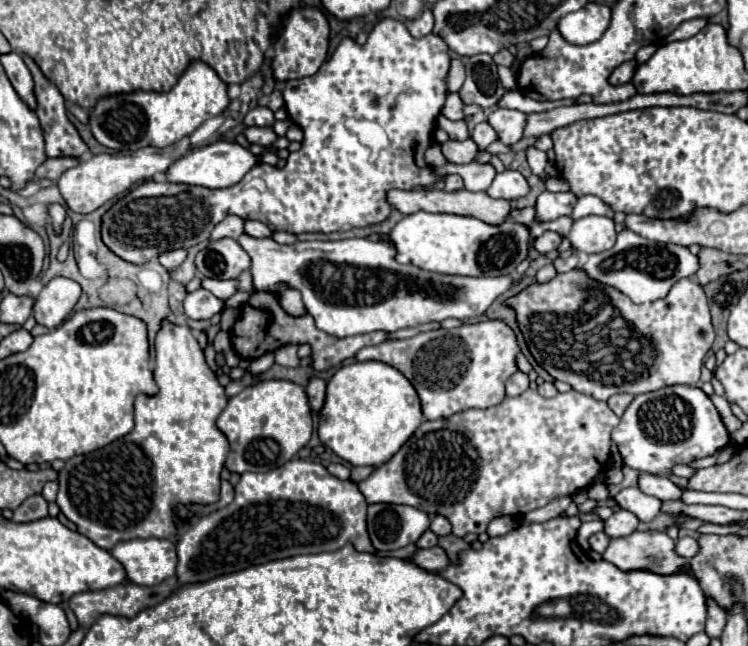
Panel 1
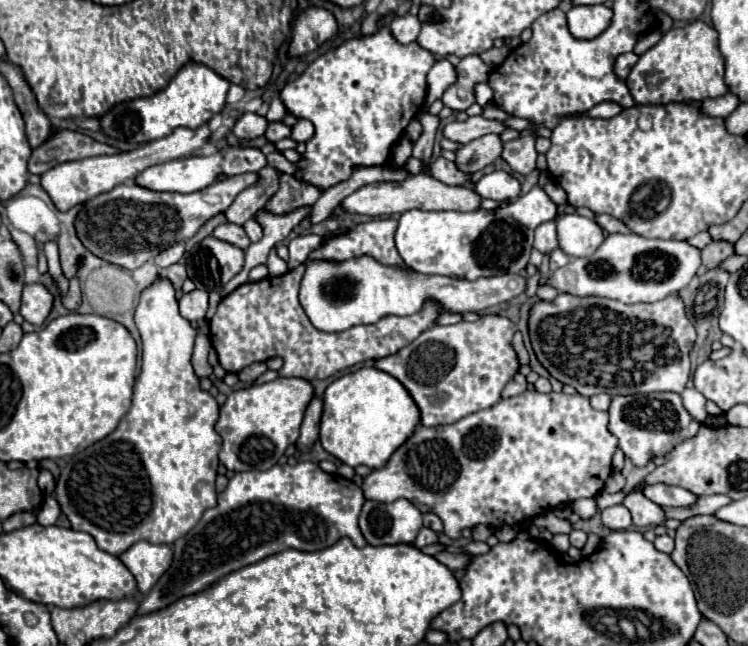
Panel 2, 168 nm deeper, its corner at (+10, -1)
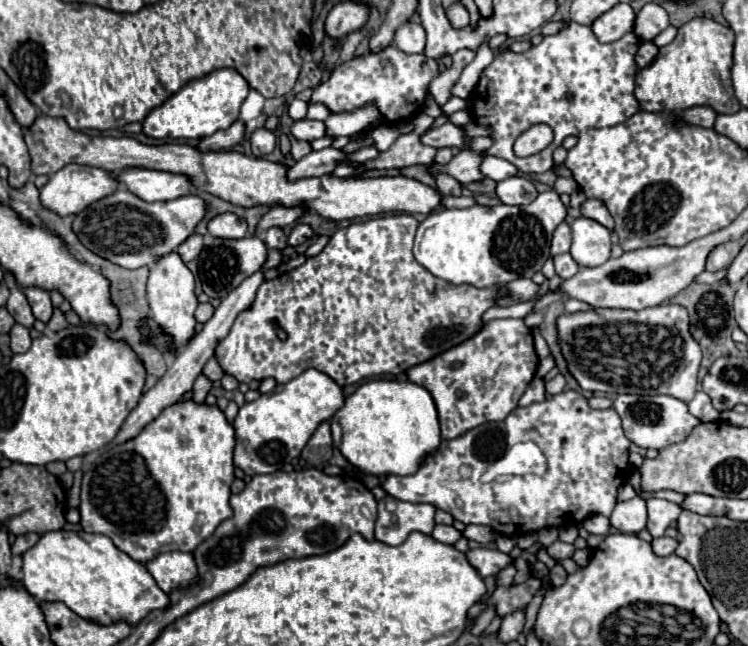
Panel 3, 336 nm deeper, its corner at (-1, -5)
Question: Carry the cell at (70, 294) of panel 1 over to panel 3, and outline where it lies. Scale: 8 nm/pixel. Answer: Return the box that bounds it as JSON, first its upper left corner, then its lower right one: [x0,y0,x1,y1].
[23,286,53,324]

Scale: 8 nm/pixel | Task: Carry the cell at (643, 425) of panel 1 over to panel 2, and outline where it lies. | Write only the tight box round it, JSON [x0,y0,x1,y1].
[608,392,700,466]

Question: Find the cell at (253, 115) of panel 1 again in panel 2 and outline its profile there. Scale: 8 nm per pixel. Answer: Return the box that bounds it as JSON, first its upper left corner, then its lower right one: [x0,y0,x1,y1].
[234,114,268,140]

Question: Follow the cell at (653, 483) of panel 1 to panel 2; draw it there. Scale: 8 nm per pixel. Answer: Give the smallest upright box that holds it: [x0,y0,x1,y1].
[644,484,698,508]

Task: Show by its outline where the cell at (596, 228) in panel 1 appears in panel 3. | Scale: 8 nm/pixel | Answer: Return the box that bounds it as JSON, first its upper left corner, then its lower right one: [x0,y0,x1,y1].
[571,218,611,266]

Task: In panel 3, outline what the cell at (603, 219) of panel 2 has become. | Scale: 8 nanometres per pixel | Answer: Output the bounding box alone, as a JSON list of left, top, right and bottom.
[581,200,615,230]

